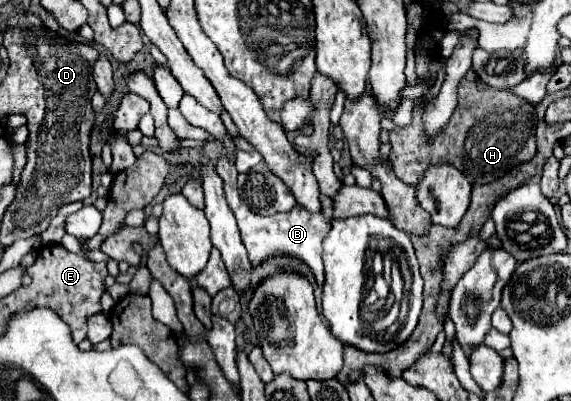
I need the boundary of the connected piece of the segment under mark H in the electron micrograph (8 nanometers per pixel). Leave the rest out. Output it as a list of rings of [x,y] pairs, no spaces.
[[[471,68],[467,78],[461,80],[459,86],[459,104],[453,112],[453,120],[449,120],[445,132],[437,136],[437,140],[425,140],[421,136],[421,108],[427,104],[421,102],[413,112],[413,122],[405,128],[391,130],[391,154],[389,160],[397,176],[409,184],[419,184],[429,166],[451,164],[457,170],[465,172],[471,184],[491,184],[497,178],[505,176],[509,170],[529,162],[537,152],[537,112],[535,106],[529,104],[521,96],[513,96],[507,90],[495,88],[479,88],[479,76]]]

